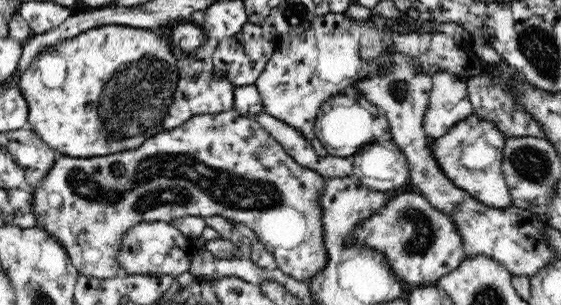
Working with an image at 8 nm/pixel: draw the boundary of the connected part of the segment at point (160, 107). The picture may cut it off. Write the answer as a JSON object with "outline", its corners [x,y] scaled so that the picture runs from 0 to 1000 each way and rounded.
{"outline":[[[234,85],[160,92],[130,125],[80,154],[39,236],[32,269],[52,354],[50,416],[109,505],[137,518],[248,485],[267,446],[292,430],[289,393],[308,338],[321,252],[316,200],[299,125],[283,102]]]}

